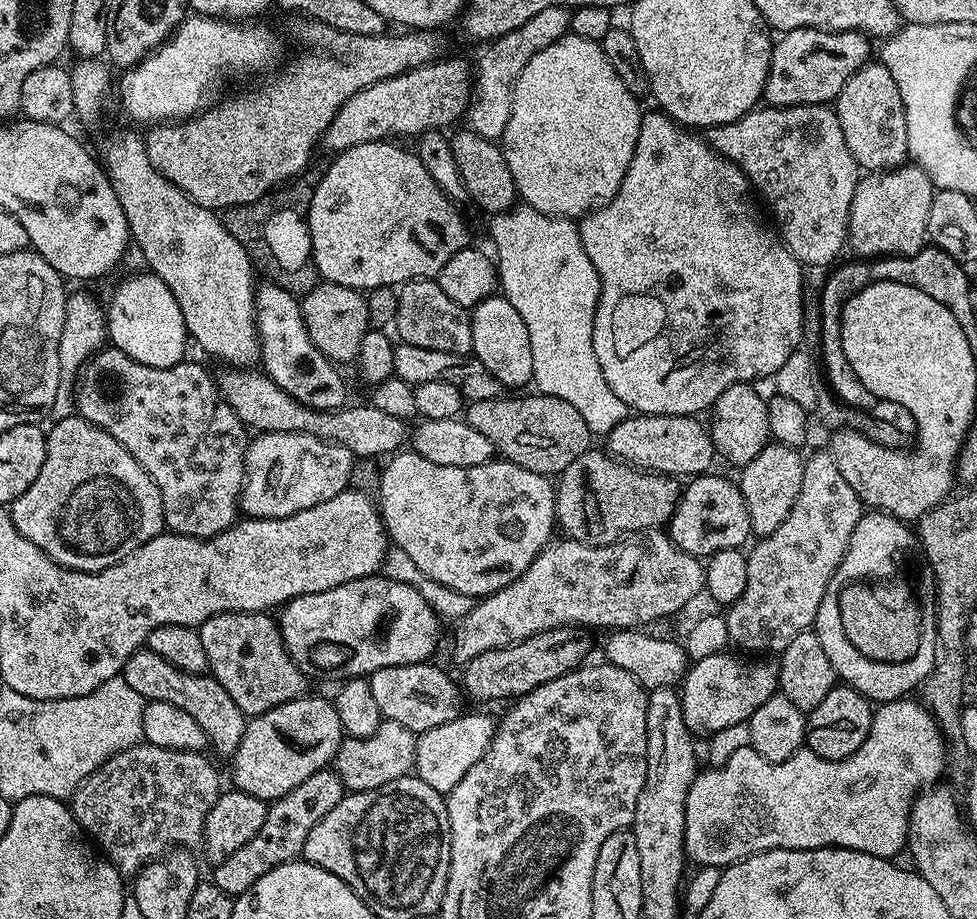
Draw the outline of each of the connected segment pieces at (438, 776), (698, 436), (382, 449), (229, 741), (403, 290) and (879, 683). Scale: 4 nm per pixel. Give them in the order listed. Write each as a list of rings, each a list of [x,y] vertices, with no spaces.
[[[480,712],[461,714],[456,719],[446,722],[442,726],[434,726],[430,730],[419,733],[416,737],[415,775],[419,776],[426,786],[447,794],[466,778],[466,770],[486,754],[490,742],[496,736],[497,721],[483,716]]]
[[[629,414],[625,420],[618,422],[614,430],[606,434],[607,451],[633,468],[658,472],[673,478],[691,478],[709,471],[712,460],[717,459],[716,447],[712,444],[712,434],[707,427],[699,424],[696,416],[646,416]]]
[[[236,366],[224,370],[218,376],[218,387],[224,400],[238,414],[238,418],[249,429],[262,432],[305,432],[323,440],[332,440],[336,444],[346,446],[357,457],[384,456],[391,457],[405,447],[410,436],[407,423],[378,410],[371,402],[365,403],[365,408],[345,406],[335,412],[319,412],[299,404],[286,390],[282,390],[263,371],[245,370]]]
[[[147,646],[138,649],[126,662],[122,673],[126,682],[130,682],[133,690],[142,694],[145,702],[157,700],[158,702],[170,702],[170,706],[178,706],[178,710],[186,710],[198,726],[206,734],[211,751],[216,751],[224,758],[230,758],[238,750],[238,742],[242,742],[246,717],[244,711],[222,690],[222,686],[211,674],[192,675],[181,672],[178,666],[172,665],[166,658],[160,657]]]
[[[435,279],[410,280],[406,284],[399,285],[400,297],[396,300],[396,332],[395,335],[401,341],[410,346],[422,346],[426,350],[446,350],[446,354],[469,355],[472,350],[472,317],[469,309],[458,306],[442,290]]]
[[[829,590],[822,598],[822,606],[818,606],[818,614],[814,631],[818,642],[822,642],[822,650],[826,650],[826,658],[830,658],[830,666],[834,666],[837,677],[847,687],[858,690],[864,697],[873,702],[887,702],[889,700],[903,700],[909,694],[923,685],[925,678],[932,673],[936,664],[936,626],[932,622],[924,622],[921,626],[921,638],[918,642],[917,653],[908,661],[897,664],[883,664],[864,657],[862,653],[850,644],[842,628],[839,617],[839,598],[835,591]]]

